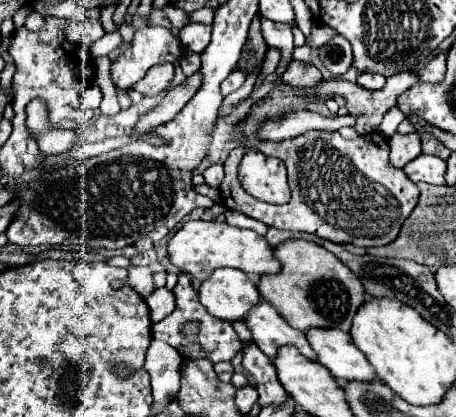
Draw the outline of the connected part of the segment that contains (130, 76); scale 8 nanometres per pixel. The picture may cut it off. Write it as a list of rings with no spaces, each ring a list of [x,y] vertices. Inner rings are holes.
[[[142,26],[134,32],[130,46],[112,62],[110,78],[116,88],[132,88],[144,78],[152,64],[174,62],[182,54],[182,44],[164,26]]]

